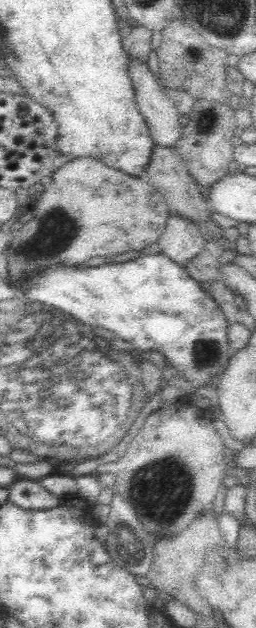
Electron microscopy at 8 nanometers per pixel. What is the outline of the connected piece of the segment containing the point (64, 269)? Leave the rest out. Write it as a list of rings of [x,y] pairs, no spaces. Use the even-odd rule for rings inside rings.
[[[142,254],[140,257],[126,261],[123,263],[108,263],[108,265],[100,265],[98,267],[90,267],[85,265],[64,265],[63,263],[56,263],[56,265],[50,265],[50,267],[44,267],[44,269],[38,269],[38,271],[28,271],[24,275],[20,275],[20,287],[17,288],[17,295],[21,294],[23,297],[32,302],[42,303],[44,305],[52,306],[62,313],[66,312],[68,315],[73,316],[76,319],[80,319],[82,323],[90,325],[90,327],[98,327],[102,331],[108,331],[108,335],[112,337],[118,337],[122,340],[130,342],[134,345],[134,348],[142,350],[143,352],[156,351],[168,360],[168,364],[171,364],[186,378],[186,381],[192,383],[194,386],[201,384],[208,384],[212,382],[217,376],[221,375],[221,372],[225,371],[233,351],[230,350],[230,344],[226,337],[226,327],[229,323],[226,320],[222,311],[218,308],[218,304],[214,302],[214,299],[206,292],[204,292],[198,282],[193,280],[184,266],[180,266],[174,263],[170,258],[164,254],[146,255]]]

